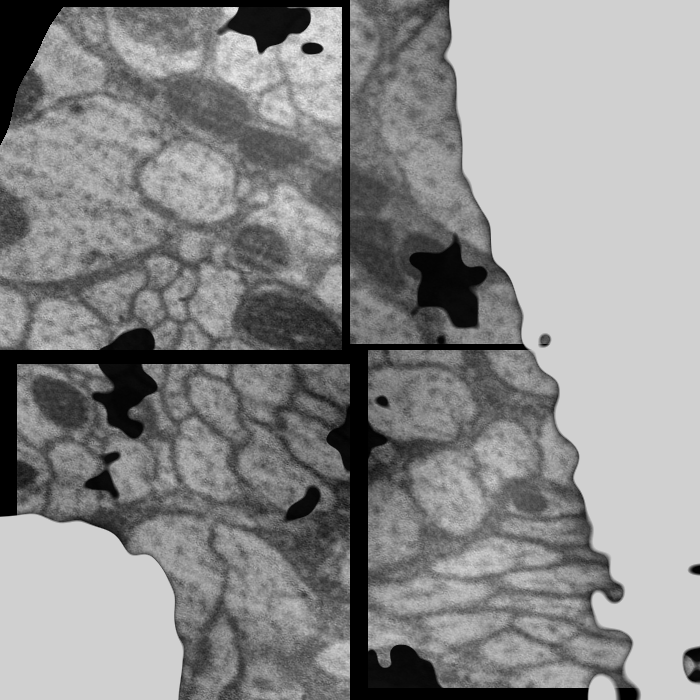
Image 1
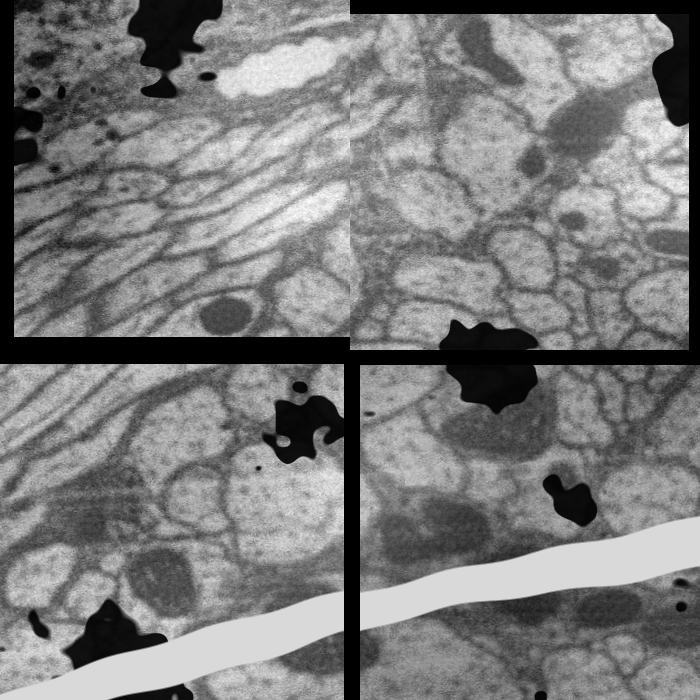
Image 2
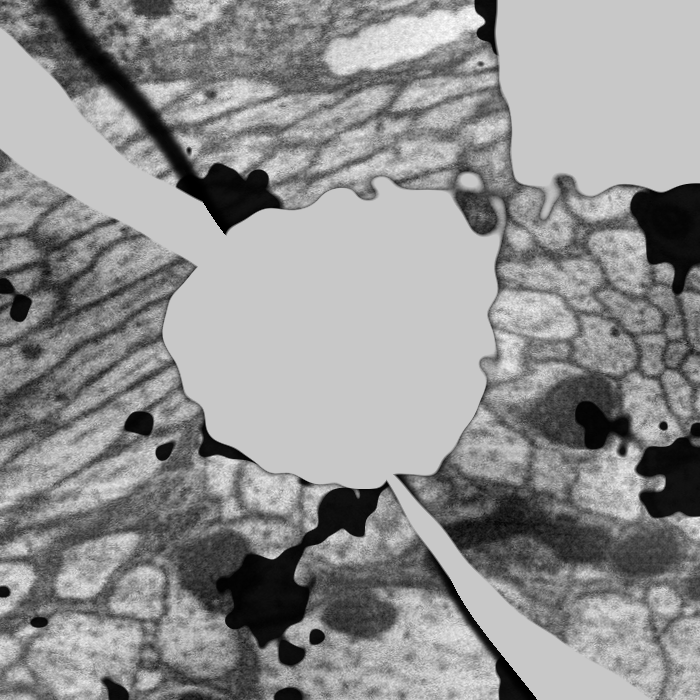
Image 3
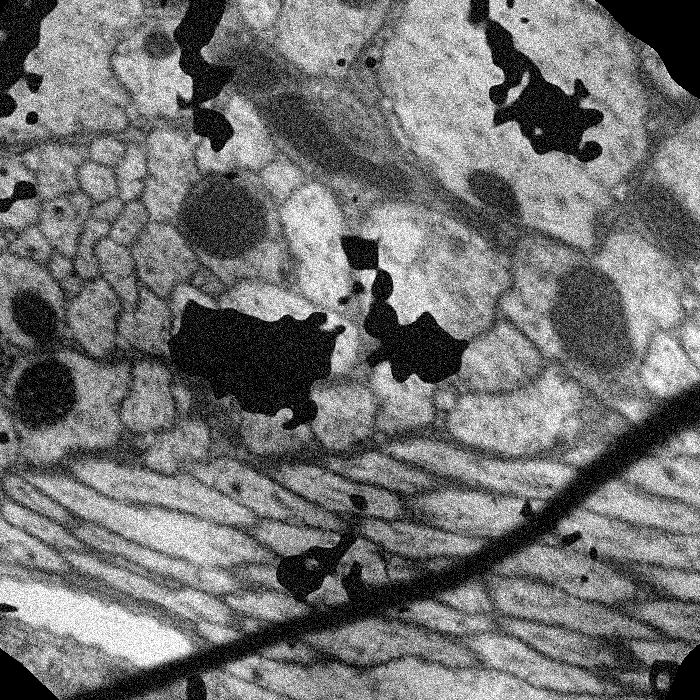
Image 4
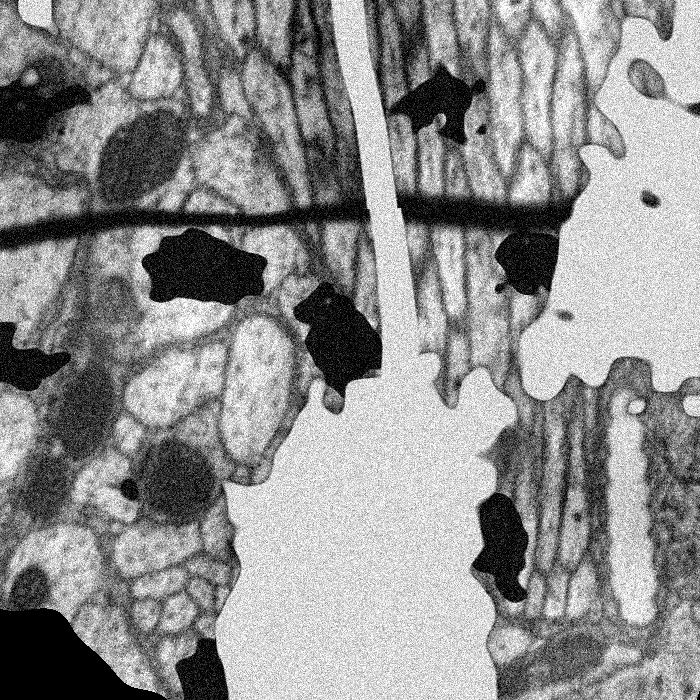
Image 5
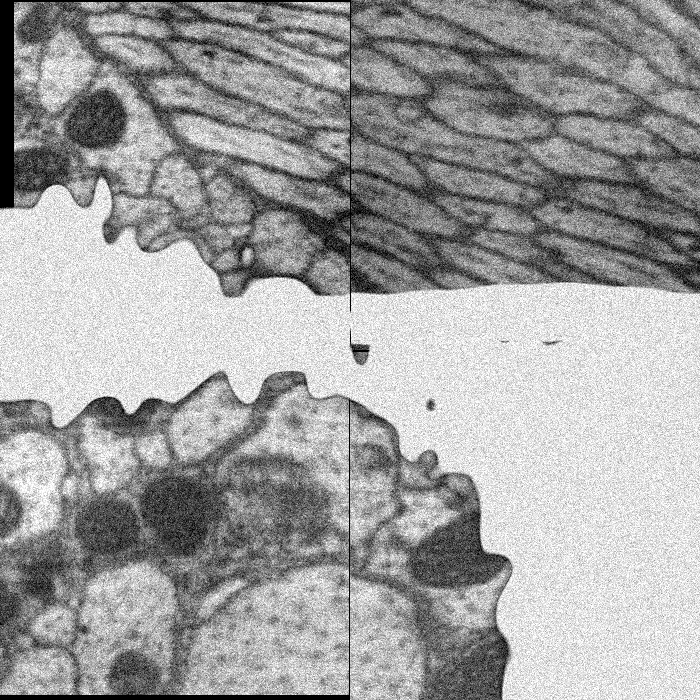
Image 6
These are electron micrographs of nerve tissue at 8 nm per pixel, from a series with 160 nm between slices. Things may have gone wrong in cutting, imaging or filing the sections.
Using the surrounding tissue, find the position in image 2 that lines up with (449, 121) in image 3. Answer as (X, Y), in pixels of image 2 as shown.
(360, 153)

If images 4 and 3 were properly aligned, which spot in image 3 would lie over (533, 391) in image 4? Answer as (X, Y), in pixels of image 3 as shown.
(255, 477)

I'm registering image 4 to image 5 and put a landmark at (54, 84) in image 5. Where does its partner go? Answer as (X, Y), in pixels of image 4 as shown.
(685, 237)

